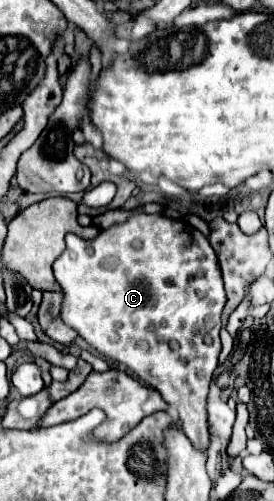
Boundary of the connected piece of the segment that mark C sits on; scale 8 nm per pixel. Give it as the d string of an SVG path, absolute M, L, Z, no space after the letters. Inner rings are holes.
M136 213L132 215L126 223L122 225L114 225L110 229L104 229L96 239L80 239L78 235L68 233L66 235L66 251L54 261L54 277L62 287L64 293L64 303L62 303L62 319L66 325L70 325L72 329L78 331L80 337L84 337L94 349L98 349L98 353L112 357L124 365L128 365L144 383L148 383L150 387L158 389L162 399L166 401L168 407L166 412L172 419L182 421L182 431L186 433L186 437L192 441L192 445L200 451L208 451L210 447L210 427L208 427L208 413L206 413L206 399L208 399L208 389L212 383L212 375L214 369L218 365L218 355L220 355L220 329L222 329L222 309L226 305L226 291L224 291L224 283L222 283L222 273L218 267L218 257L214 253L214 249L210 247L208 239L194 229L190 223L186 221L174 221L174 219L166 219L164 215L146 215L146 213Z

